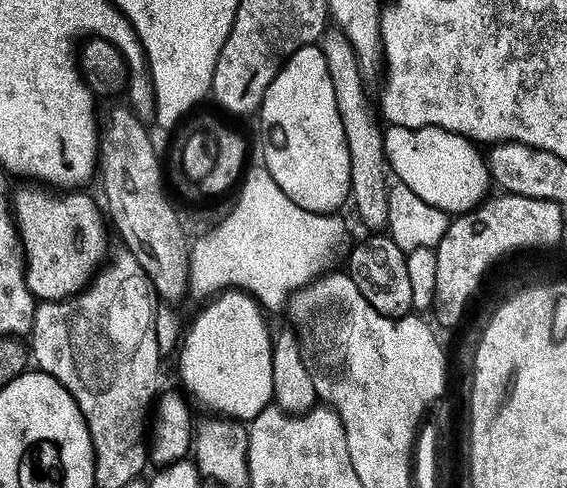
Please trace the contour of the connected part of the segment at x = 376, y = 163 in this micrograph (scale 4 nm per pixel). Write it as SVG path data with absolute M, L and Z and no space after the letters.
M338 29L327 30L323 34L320 48L328 64L329 78L332 79L333 95L336 96L336 107L340 111L340 123L344 127L348 159L350 160L350 197L358 217L370 228L370 231L386 229L388 219L388 162L384 133L374 122L370 109L366 106L366 84L359 67L358 57L350 40Z

